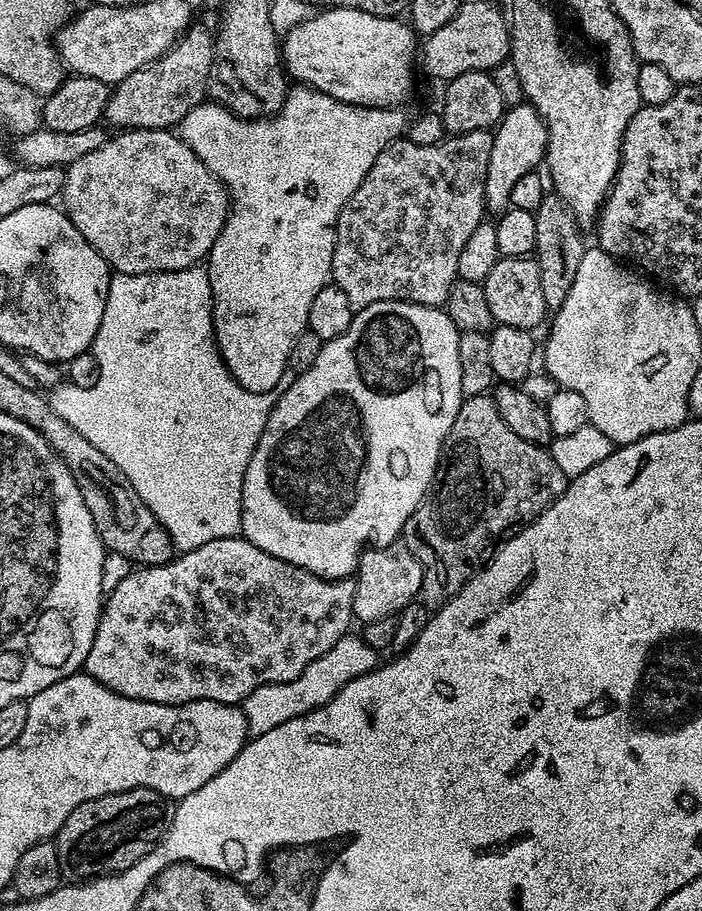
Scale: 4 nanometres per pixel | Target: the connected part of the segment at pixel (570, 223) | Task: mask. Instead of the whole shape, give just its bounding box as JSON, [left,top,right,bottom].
[534,194,586,310]

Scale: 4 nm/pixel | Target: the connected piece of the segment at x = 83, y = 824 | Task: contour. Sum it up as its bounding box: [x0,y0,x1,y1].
[54,788,169,882]

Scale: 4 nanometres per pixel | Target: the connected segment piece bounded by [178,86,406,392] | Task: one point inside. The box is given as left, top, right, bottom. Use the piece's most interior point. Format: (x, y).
(289, 176)

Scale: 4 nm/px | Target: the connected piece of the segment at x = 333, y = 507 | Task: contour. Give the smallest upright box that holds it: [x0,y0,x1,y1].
[240,300,466,580]

